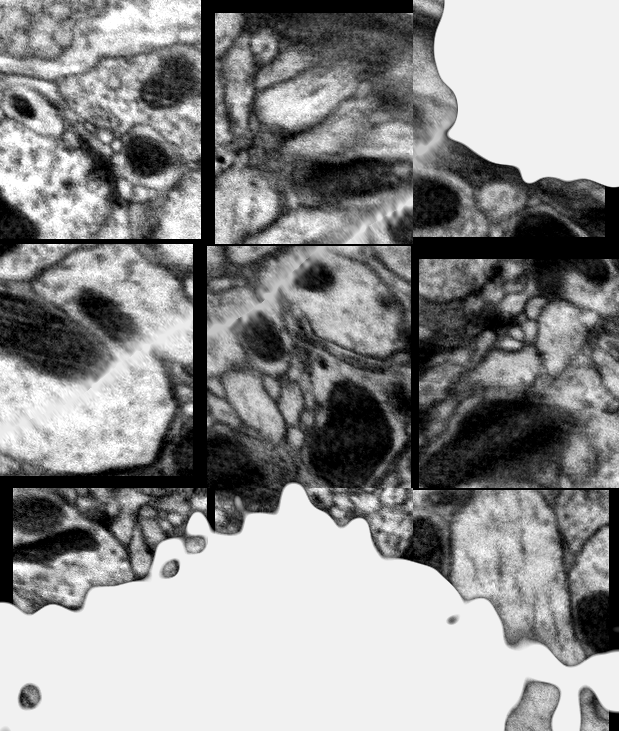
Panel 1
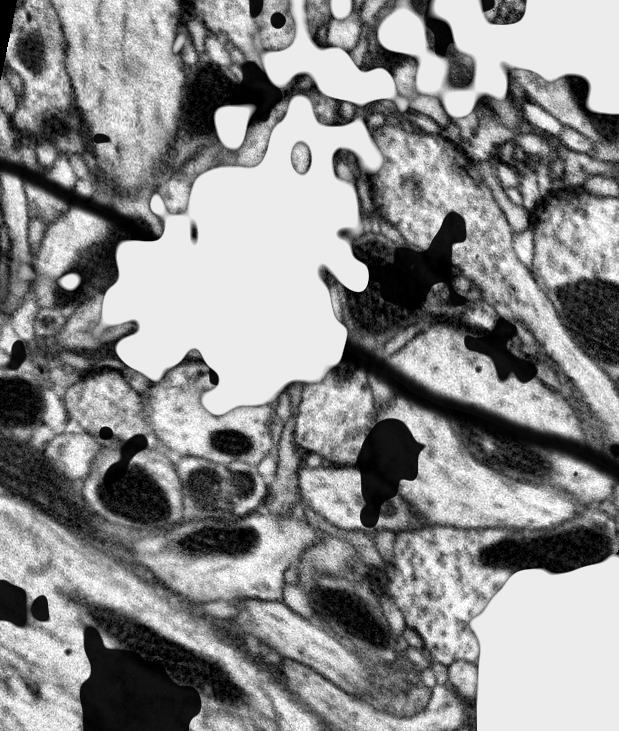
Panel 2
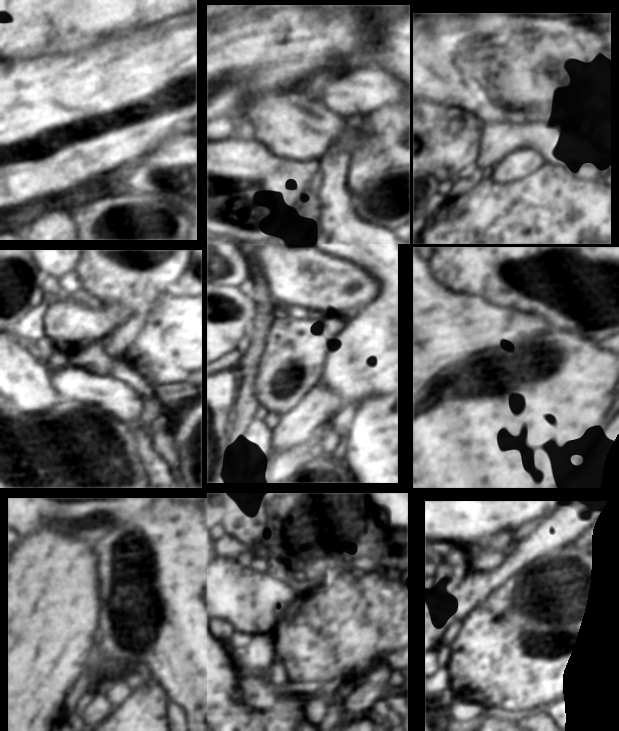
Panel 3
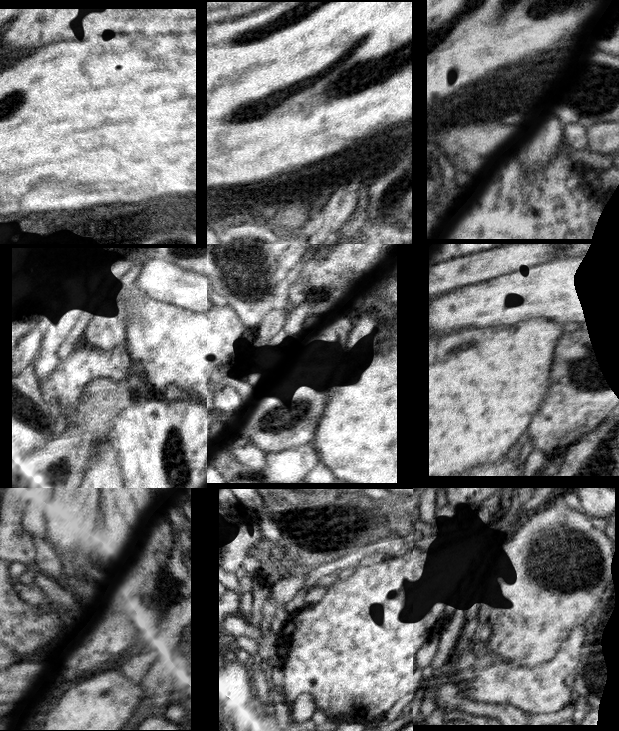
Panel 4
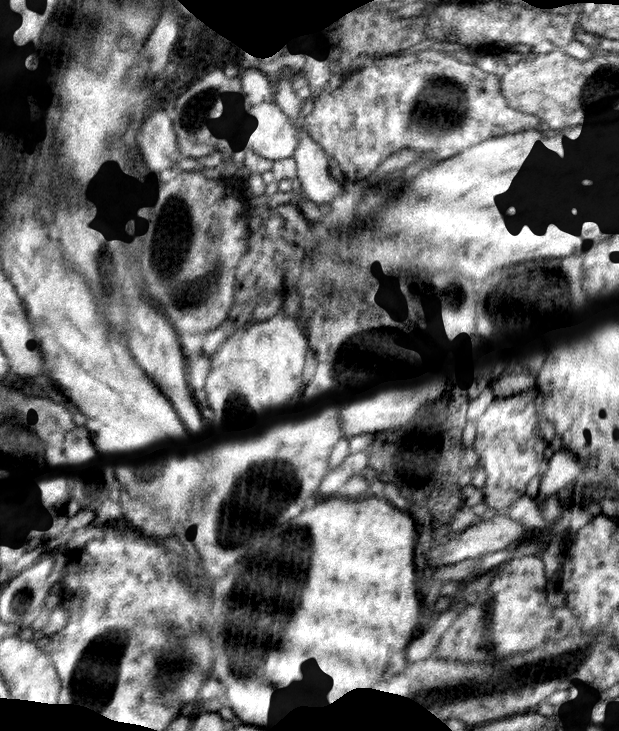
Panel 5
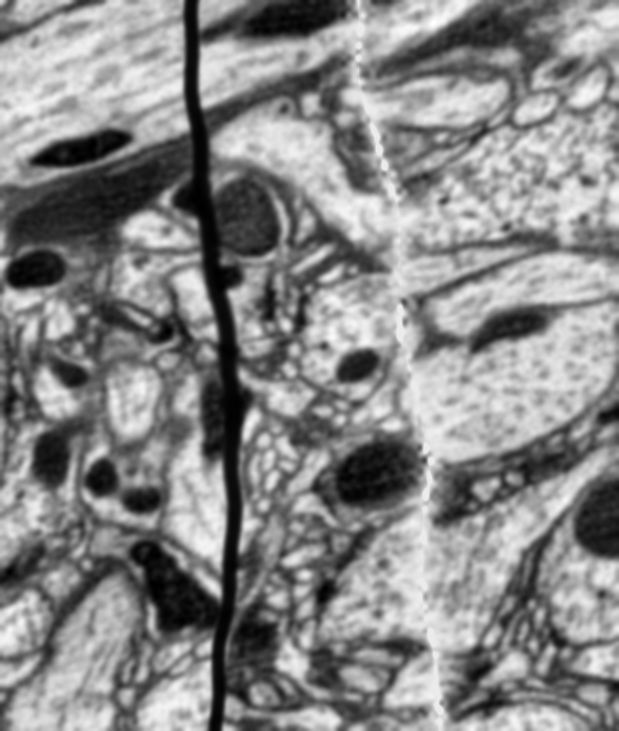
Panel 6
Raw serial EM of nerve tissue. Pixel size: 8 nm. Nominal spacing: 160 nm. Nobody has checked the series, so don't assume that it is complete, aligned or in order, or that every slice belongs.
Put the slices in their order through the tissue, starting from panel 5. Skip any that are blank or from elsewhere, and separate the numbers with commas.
5, 1, 3, 2, 6, 4

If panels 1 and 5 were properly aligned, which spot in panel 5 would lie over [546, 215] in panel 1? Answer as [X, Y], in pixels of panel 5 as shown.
[189, 114]

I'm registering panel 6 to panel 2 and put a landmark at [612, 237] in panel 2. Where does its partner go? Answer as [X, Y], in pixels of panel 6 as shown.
[607, 608]

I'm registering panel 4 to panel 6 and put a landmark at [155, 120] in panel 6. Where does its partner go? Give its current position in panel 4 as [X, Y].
[123, 180]

